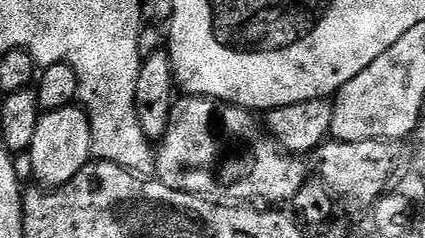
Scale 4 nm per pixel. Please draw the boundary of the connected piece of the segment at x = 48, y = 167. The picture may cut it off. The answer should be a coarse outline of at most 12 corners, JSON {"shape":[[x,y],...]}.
{"shape":[[44,111],[27,158],[42,187],[93,158],[88,114]]}

